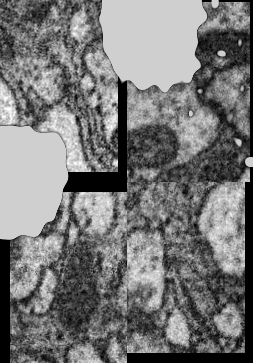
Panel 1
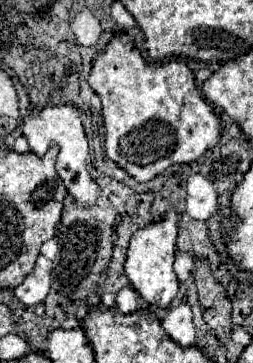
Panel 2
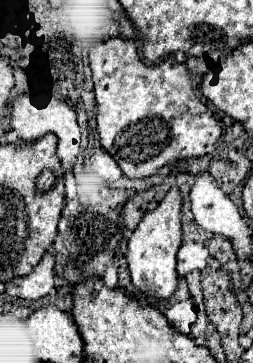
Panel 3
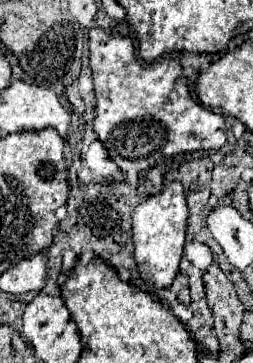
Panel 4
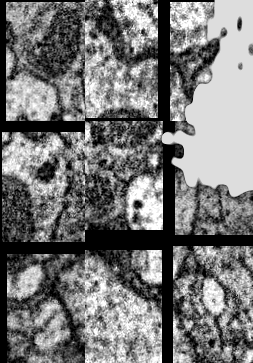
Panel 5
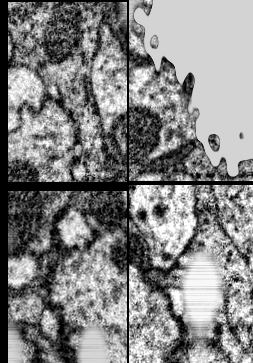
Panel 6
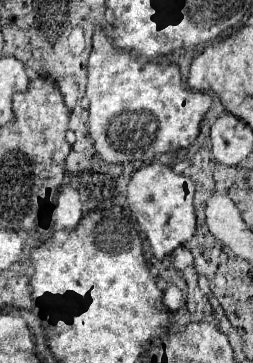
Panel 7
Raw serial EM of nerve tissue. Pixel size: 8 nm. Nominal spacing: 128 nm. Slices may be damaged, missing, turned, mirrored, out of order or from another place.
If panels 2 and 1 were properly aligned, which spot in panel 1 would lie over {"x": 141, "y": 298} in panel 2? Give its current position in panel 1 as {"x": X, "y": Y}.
{"x": 133, "y": 288}

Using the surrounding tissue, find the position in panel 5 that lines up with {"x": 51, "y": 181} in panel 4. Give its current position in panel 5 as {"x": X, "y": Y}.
{"x": 52, "y": 192}

